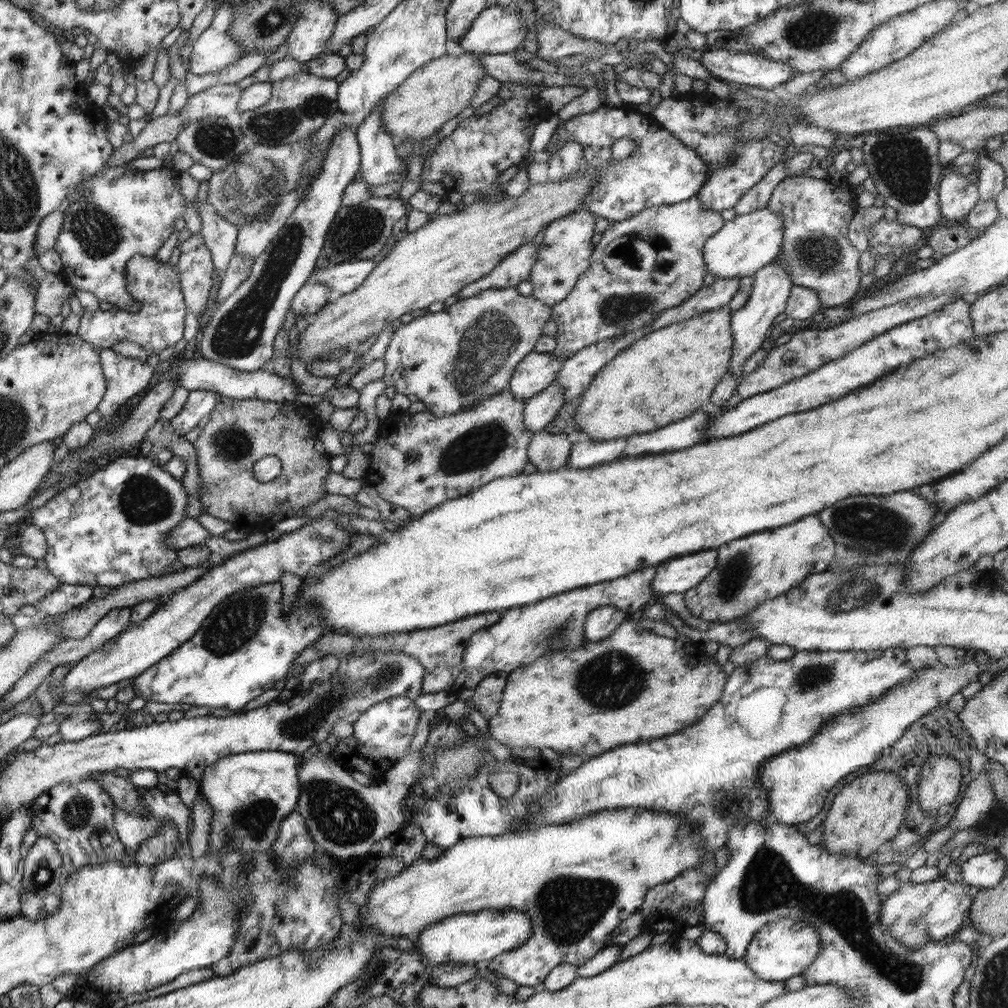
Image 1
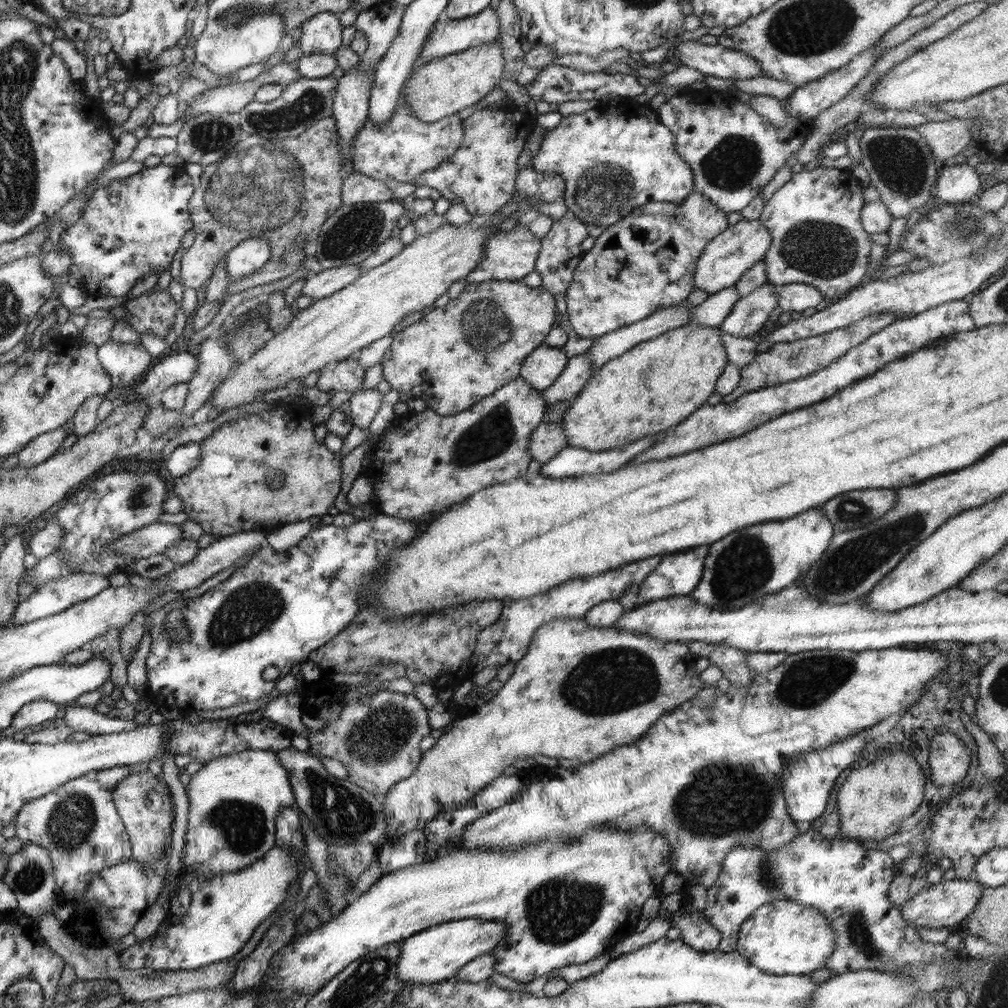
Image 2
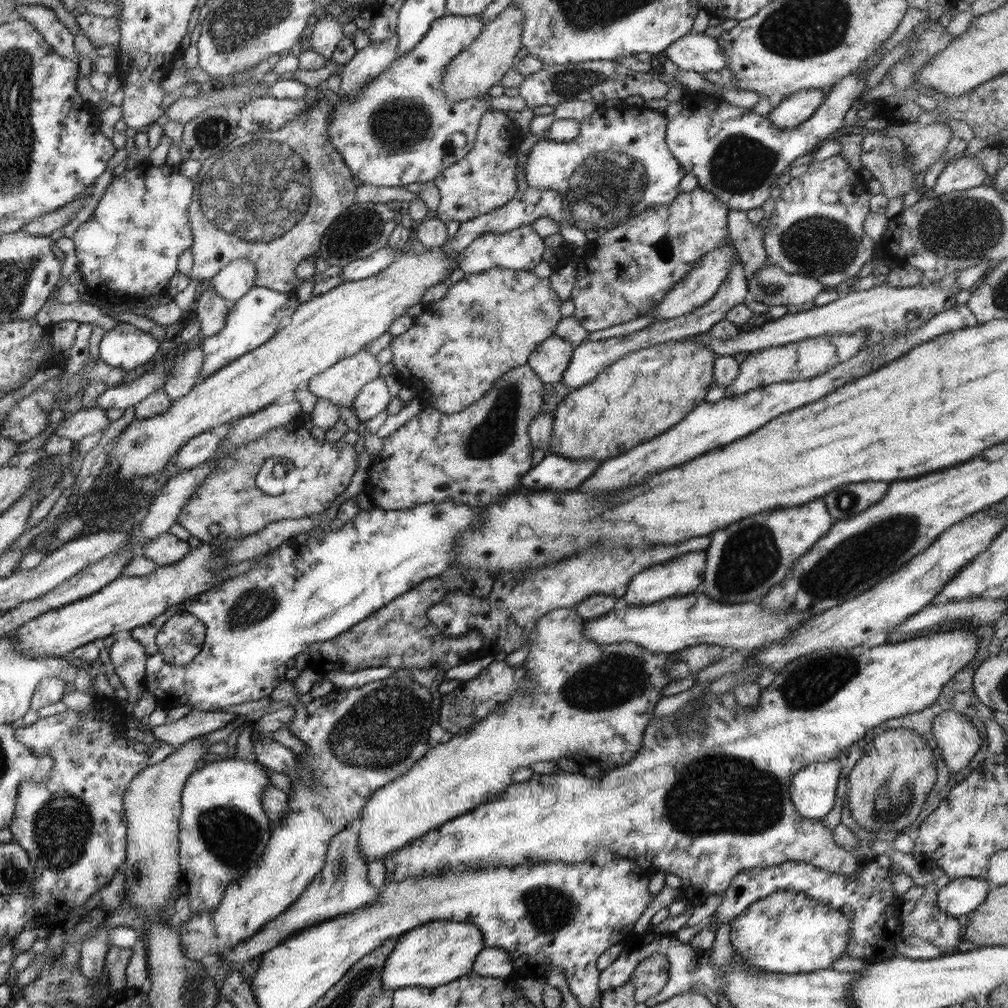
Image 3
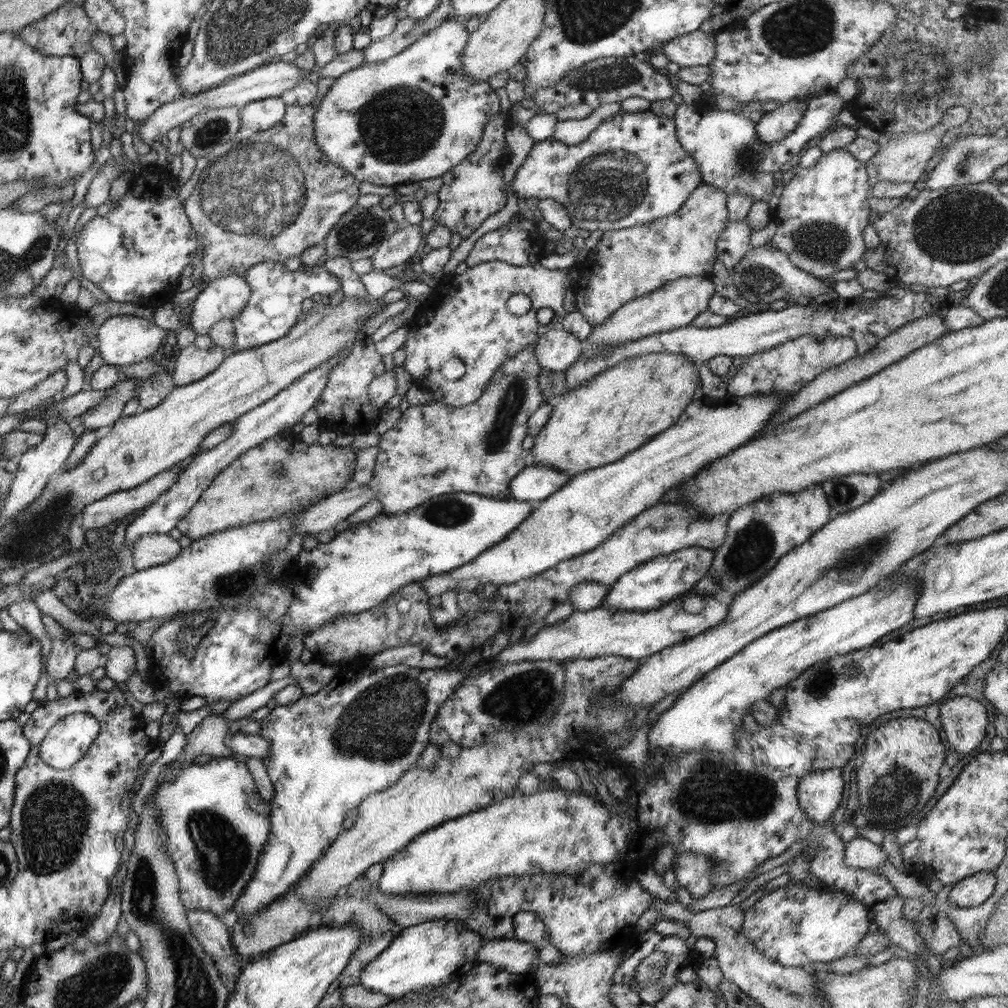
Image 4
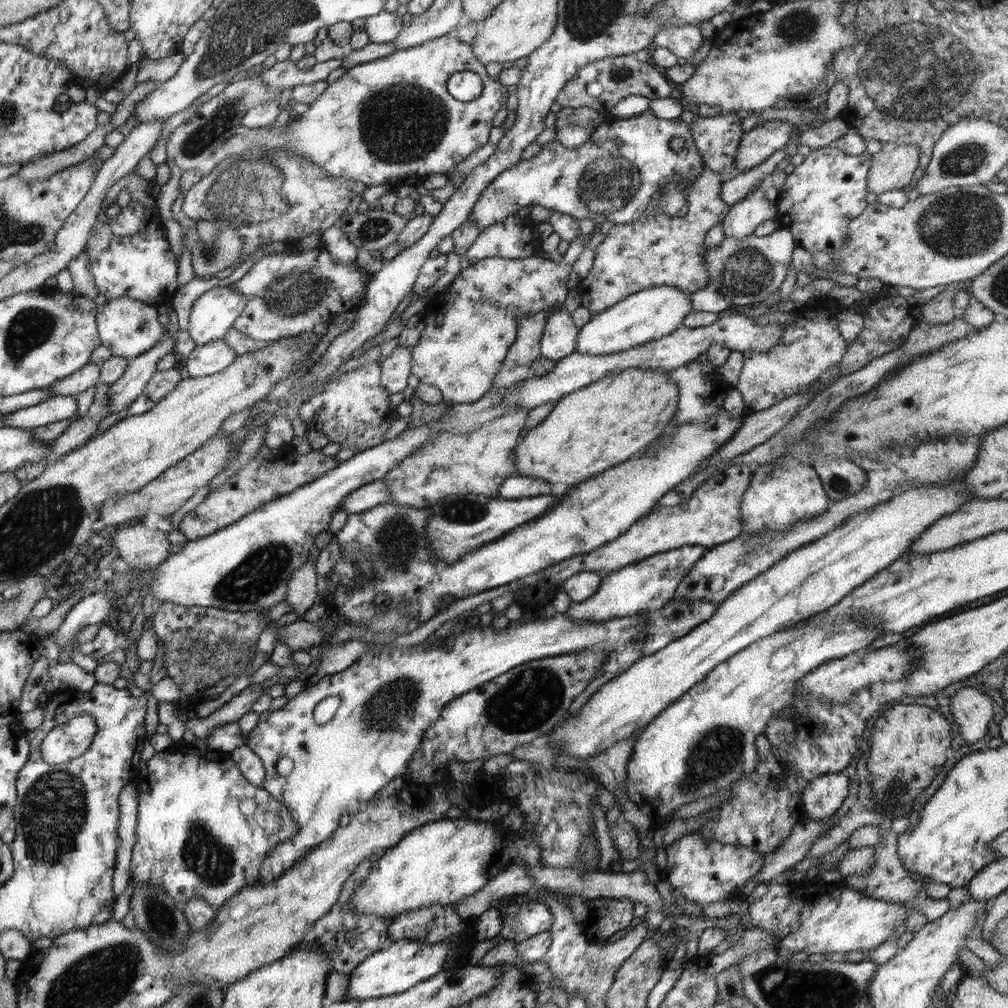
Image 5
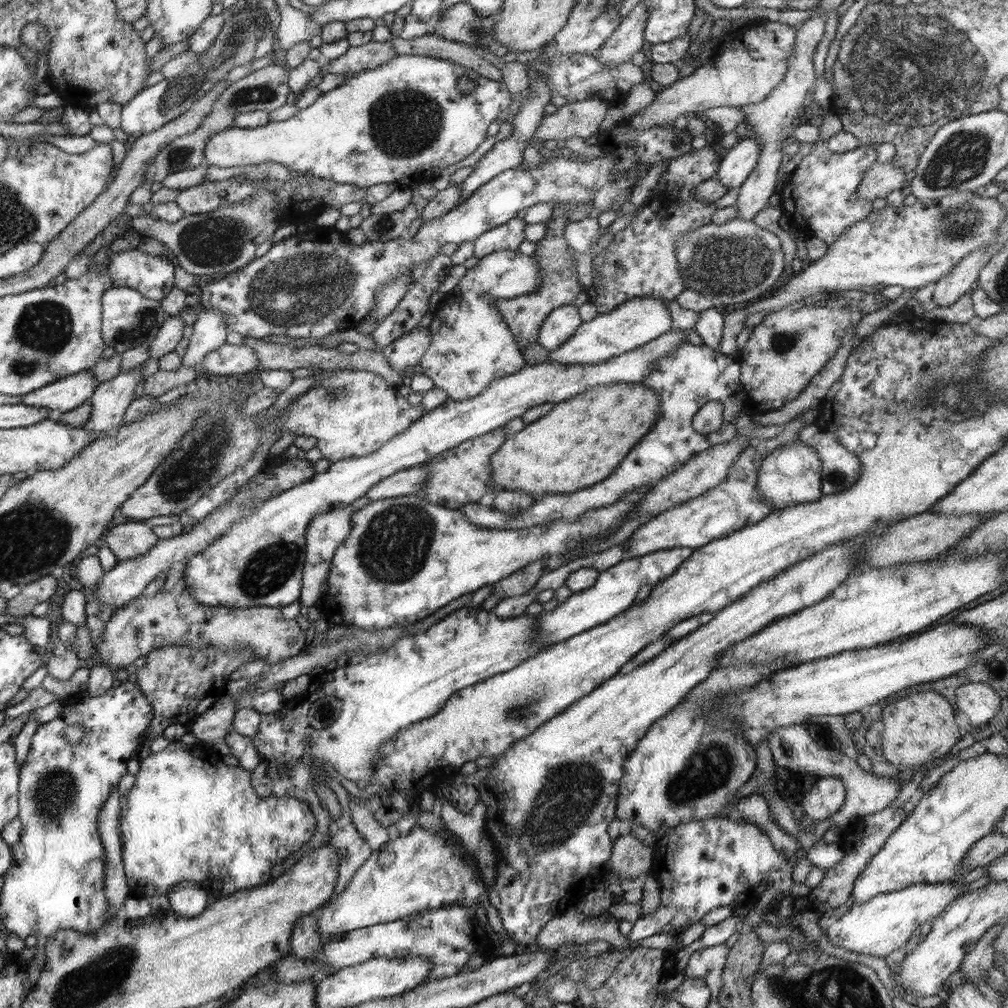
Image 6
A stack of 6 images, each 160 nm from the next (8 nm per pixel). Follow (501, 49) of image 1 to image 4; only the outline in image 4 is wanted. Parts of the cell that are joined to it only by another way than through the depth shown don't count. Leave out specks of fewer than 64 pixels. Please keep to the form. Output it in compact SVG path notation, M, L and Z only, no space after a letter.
M448 18L400 54L380 62L364 63L336 79L322 96L314 114L314 139L318 149L360 183L396 188L442 177L474 153L484 127L501 112L500 100L488 81L470 78L462 66L462 53L469 33L465 20Z

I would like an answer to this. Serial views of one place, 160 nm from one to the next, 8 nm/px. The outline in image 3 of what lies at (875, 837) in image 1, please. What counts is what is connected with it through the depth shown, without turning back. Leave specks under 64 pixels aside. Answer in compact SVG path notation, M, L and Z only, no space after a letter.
M900 728L900 730L882 732L866 746L866 754L856 762L856 766L853 766L849 774L848 802L853 819L860 826L872 832L882 833L902 831L915 822L931 793L932 786L936 784L934 752L926 742L927 740L915 730L902 730Z

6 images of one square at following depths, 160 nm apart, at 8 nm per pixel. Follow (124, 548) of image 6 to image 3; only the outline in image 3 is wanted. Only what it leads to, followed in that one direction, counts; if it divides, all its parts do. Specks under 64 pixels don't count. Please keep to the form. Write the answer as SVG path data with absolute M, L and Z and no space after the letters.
M168 532L148 541L143 546L142 554L161 567L182 560L189 548L190 545L185 540L178 539Z

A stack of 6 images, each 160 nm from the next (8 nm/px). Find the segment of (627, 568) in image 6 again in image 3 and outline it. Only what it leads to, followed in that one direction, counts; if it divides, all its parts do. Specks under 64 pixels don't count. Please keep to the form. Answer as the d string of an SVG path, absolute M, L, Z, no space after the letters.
M706 550L690 551L680 558L670 559L668 562L651 566L630 578L628 590L624 594L624 602L633 606L645 606L673 597L682 597L691 593L704 581L706 564Z

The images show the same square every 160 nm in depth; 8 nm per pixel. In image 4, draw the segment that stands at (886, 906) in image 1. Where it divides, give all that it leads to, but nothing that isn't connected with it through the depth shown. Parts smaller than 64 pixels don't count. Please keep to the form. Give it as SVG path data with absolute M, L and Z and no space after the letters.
M980 871L947 887L944 895L951 905L974 908L992 896L996 885L997 876L992 871Z

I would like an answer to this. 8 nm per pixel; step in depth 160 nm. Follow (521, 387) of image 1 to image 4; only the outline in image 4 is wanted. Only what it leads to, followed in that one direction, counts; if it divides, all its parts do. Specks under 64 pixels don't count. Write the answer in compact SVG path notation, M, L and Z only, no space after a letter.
M560 327L546 331L534 345L534 352L542 369L564 373L581 357L585 345L586 342Z

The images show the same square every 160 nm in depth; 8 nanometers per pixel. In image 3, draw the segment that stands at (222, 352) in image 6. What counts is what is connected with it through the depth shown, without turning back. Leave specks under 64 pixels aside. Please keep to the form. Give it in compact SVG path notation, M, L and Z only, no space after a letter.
M198 338L191 349L188 349L182 357L178 358L177 363L171 368L170 378L166 380L163 390L173 401L186 396L201 381L205 354L200 343L202 340Z

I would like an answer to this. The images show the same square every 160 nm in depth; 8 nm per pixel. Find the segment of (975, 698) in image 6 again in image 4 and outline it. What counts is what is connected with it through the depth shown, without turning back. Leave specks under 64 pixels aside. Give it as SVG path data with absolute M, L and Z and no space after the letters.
M957 696L940 707L939 716L948 744L958 754L968 754L986 737L989 714L984 704Z

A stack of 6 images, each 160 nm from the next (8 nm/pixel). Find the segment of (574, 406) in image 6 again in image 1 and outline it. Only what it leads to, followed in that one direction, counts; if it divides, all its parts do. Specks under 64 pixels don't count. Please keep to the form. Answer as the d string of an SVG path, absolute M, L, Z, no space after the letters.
M723 309L709 310L688 320L660 328L635 340L626 350L613 358L594 376L594 380L582 395L582 401L574 415L576 424L592 440L616 440L632 434L644 434L658 430L670 422L688 418L692 412L711 401L711 394L724 378L731 363L731 313Z

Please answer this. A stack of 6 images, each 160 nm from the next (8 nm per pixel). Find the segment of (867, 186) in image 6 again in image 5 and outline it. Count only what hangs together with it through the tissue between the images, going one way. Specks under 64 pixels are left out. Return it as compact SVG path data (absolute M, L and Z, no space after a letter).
M896 142L882 144L882 149L872 155L870 169L867 175L867 189L876 195L890 190L907 190L914 180L914 172L918 169L920 149L914 145Z

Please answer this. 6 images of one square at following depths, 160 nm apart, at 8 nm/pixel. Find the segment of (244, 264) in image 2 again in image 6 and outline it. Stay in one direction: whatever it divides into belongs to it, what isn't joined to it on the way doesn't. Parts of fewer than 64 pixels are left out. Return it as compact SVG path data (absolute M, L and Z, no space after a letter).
M202 306L197 318L198 321L194 323L192 336L189 338L189 345L181 356L183 366L188 368L202 365L207 354L226 344L229 332L219 310L209 310Z

